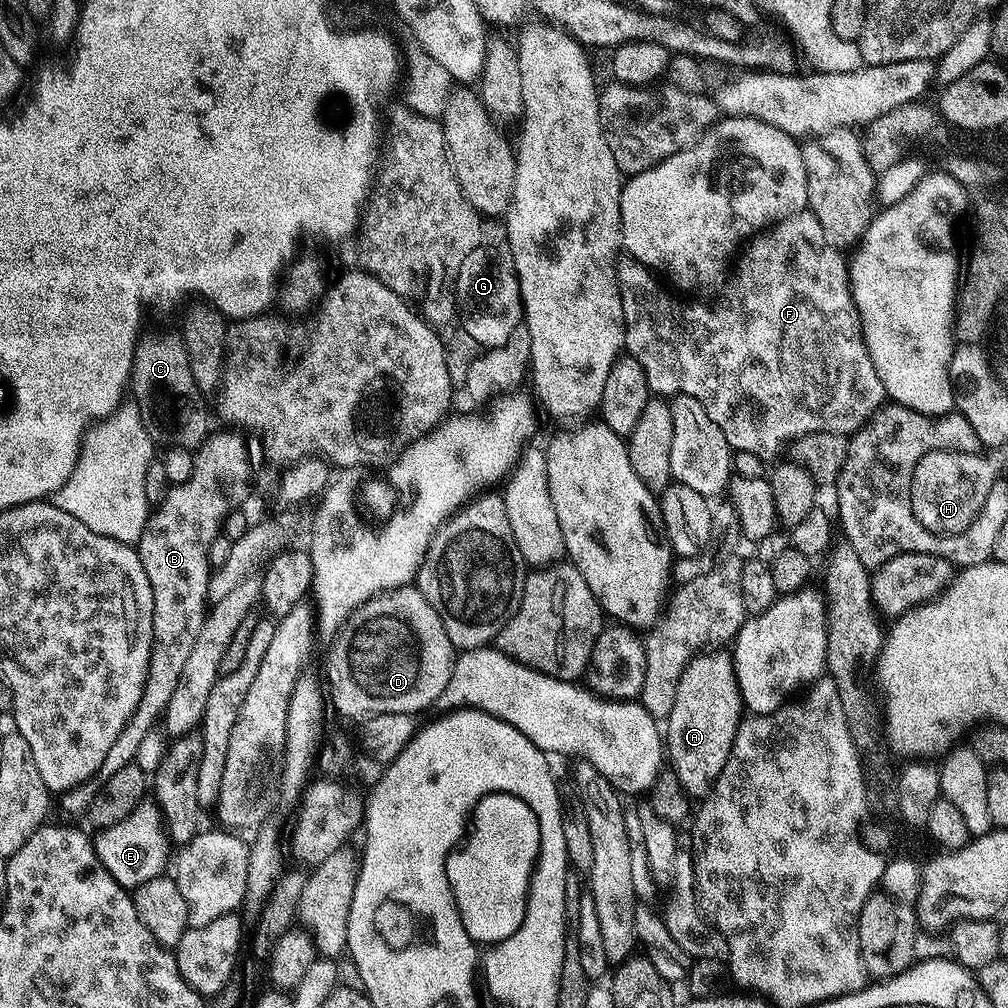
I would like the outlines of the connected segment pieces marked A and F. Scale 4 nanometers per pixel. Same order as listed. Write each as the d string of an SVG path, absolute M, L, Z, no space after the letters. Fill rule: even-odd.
M704 650L689 660L682 670L678 690L674 694L674 706L670 710L666 721L666 752L671 758L672 768L689 797L703 798L712 791L712 785L722 774L722 766L732 753L736 731L742 719L742 701L740 687L736 681L736 668L732 664L732 657L724 650Z
M810 210L795 212L794 215L778 221L771 228L747 241L746 247L739 253L726 283L719 289L720 297L713 304L687 304L686 301L679 300L679 298L684 299L679 295L671 296L656 281L658 276L653 269L646 267L645 264L638 262L630 255L621 255L616 262L616 277L620 283L620 297L624 311L624 348L627 355L633 356L638 362L638 366L642 366L649 389L657 397L671 398L682 395L698 398L698 402L702 402L702 406L706 406L706 414L710 414L714 426L718 426L718 430L722 430L722 434L726 434L726 442L736 452L758 454L768 462L771 461L771 456L776 456L779 452L781 455L782 445L794 440L797 436L805 436L807 432L854 433L864 424L866 413L875 412L885 403L886 397L882 382L874 370L874 364L870 362L870 354L864 345L864 335L860 329L860 316L856 313L848 287L846 260L845 257L840 256L843 256L841 249L830 246L826 233L822 230L822 222L818 222L818 218L813 212Z

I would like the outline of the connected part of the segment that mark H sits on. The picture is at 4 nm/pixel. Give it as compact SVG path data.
M931 451L915 464L911 475L911 510L926 530L940 536L952 536L969 528L998 478L993 464L983 456L973 452Z

